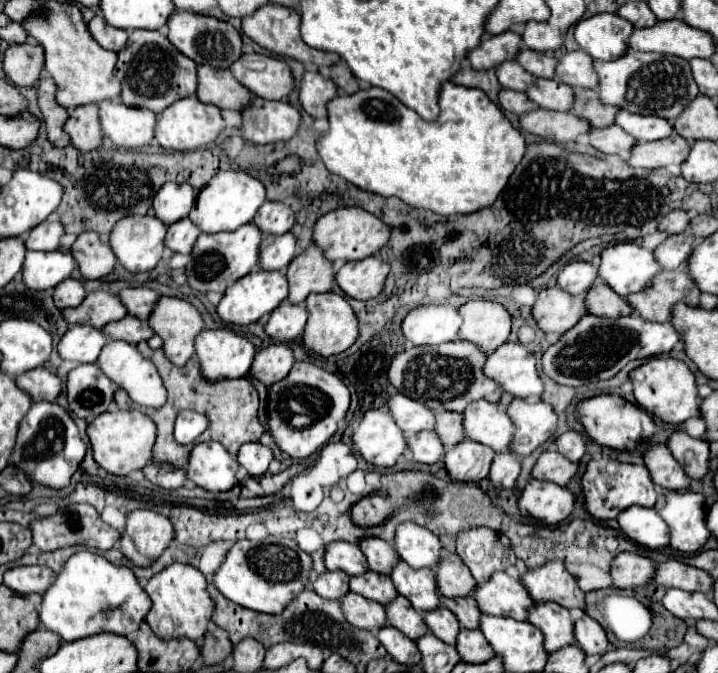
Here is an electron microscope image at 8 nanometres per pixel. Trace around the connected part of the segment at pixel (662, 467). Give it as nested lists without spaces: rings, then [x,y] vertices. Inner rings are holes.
[[[651,445],[643,453],[643,461],[655,485],[669,491],[683,491],[689,487],[689,477],[681,471],[681,465],[665,445]]]

